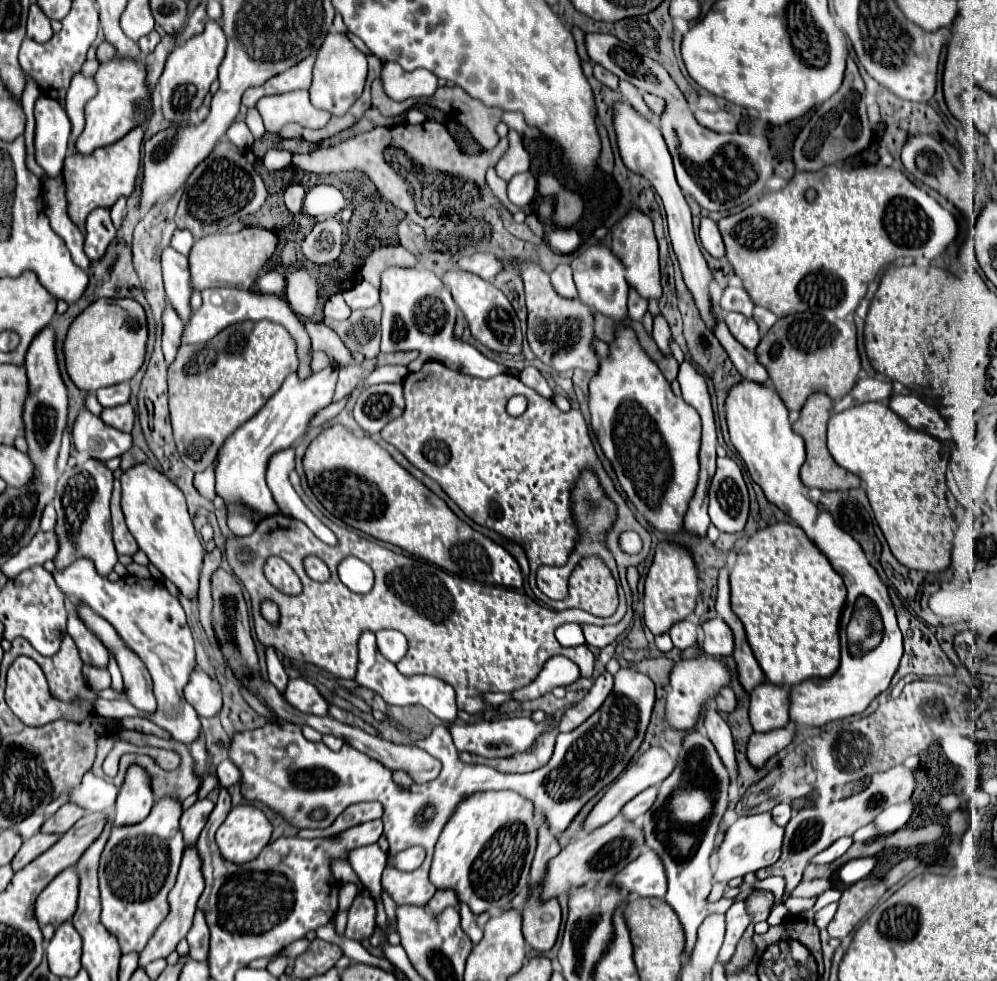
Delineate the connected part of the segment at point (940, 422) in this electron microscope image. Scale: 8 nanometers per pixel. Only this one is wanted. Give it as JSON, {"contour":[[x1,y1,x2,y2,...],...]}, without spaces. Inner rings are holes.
{"contour":[[893,394,889,408,899,414,911,428,927,432,939,440,951,436,947,422,939,414,937,408,927,406,923,400,917,396,903,396,903,394]]}

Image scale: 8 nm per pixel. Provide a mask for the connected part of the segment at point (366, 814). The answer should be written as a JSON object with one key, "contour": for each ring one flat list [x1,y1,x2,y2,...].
{"contour":[[359,802,359,804,349,806,329,828,325,828,325,830,299,830,297,836,299,838,333,836,333,834,339,834,341,830,347,830,347,828,359,824,359,822,375,820,375,818,381,818,381,816,383,816,383,806,379,802]]}

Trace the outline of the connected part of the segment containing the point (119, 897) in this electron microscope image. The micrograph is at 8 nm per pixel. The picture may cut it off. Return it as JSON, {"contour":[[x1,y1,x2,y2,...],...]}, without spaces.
{"contour":[[161,798,153,804,151,814,143,822,123,828,115,826,101,854,101,924,117,938,123,954,141,952,169,912,167,894,175,884,185,848,179,830,179,818,181,802,173,798]]}

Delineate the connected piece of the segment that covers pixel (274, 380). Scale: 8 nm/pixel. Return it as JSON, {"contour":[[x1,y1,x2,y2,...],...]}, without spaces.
{"contour":[[269,320,239,322,205,344,181,346,169,366,169,410,181,460,193,472,211,466,227,436,259,412,295,370,293,338,283,326]]}

